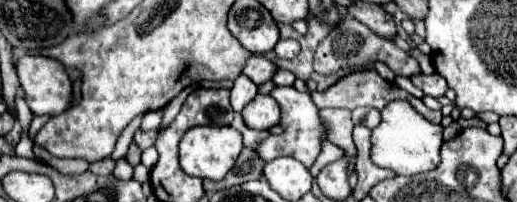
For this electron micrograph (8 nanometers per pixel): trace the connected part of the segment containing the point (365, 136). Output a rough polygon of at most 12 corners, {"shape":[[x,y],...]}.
{"shape":[[355,126],[353,142],[359,156],[367,156],[371,148],[371,130]]}

